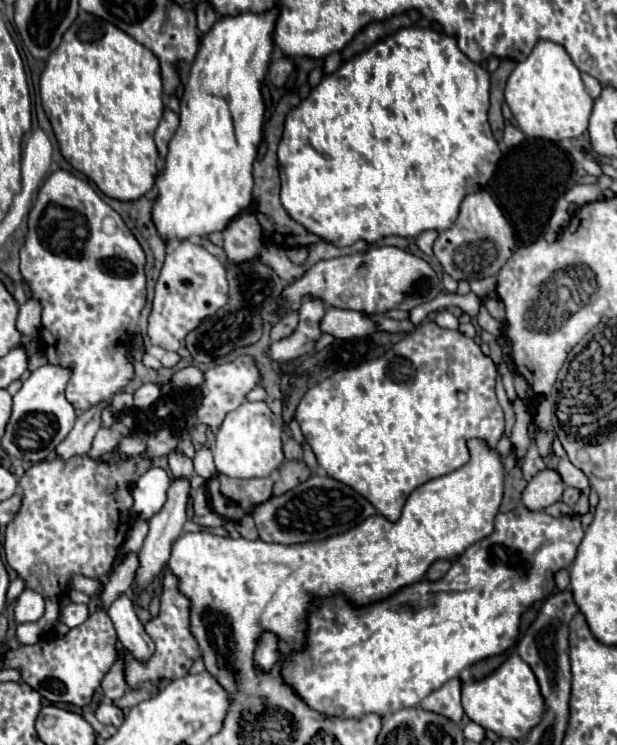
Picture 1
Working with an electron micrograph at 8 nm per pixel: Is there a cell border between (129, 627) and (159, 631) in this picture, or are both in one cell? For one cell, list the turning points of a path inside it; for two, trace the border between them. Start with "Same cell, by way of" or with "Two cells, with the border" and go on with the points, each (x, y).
Two cells, with the border (125, 650), (139, 664), (145, 666), (145, 664), (149, 663), (151, 656), (155, 653), (155, 643), (147, 634), (144, 625)

